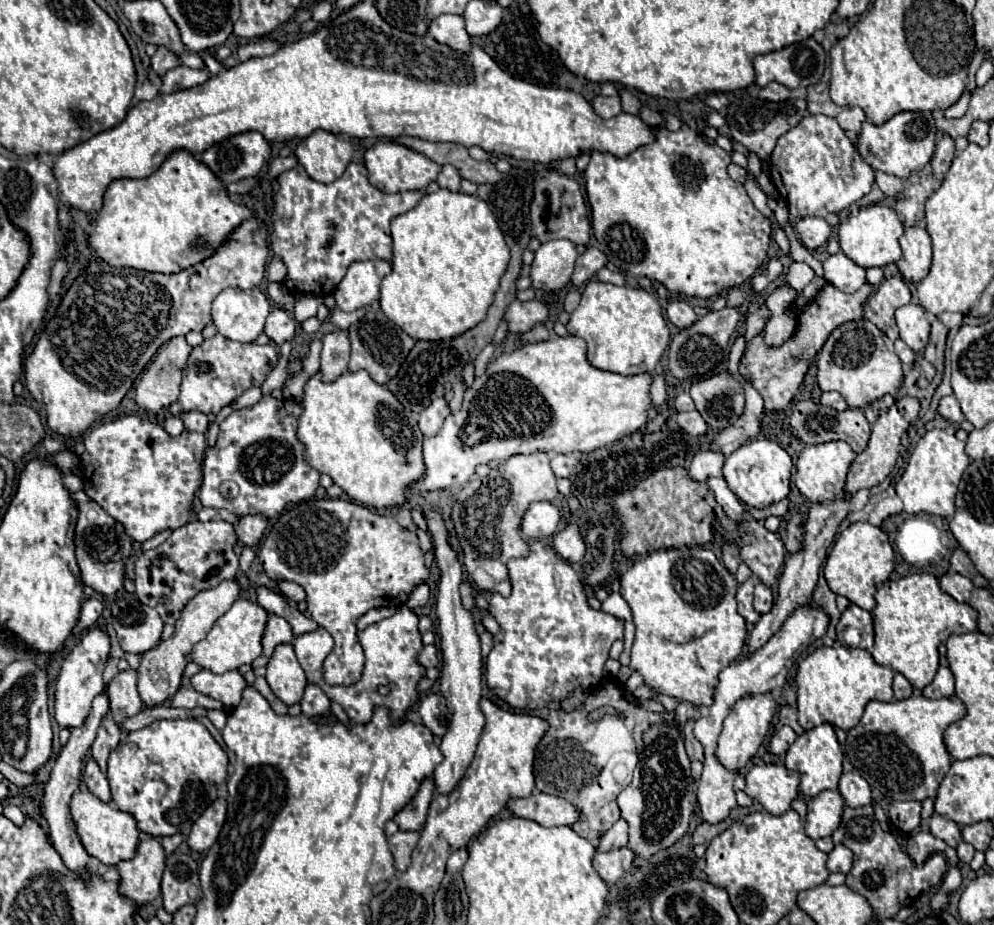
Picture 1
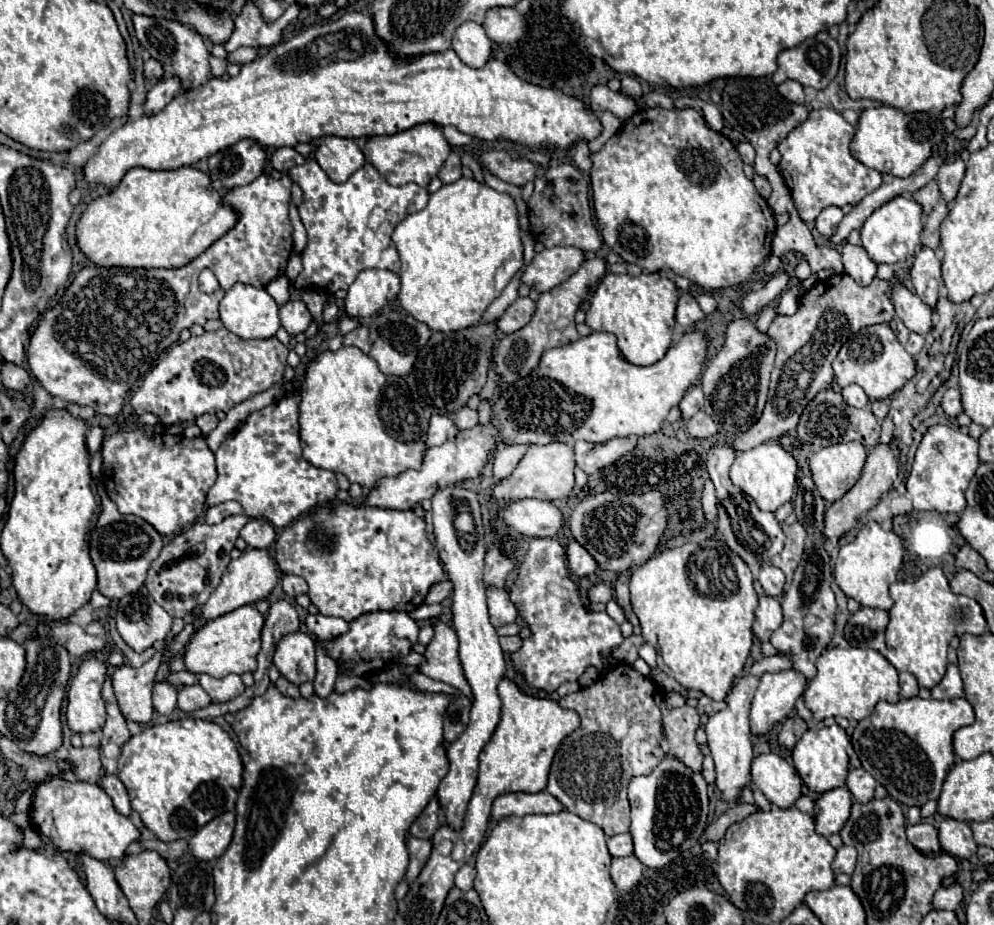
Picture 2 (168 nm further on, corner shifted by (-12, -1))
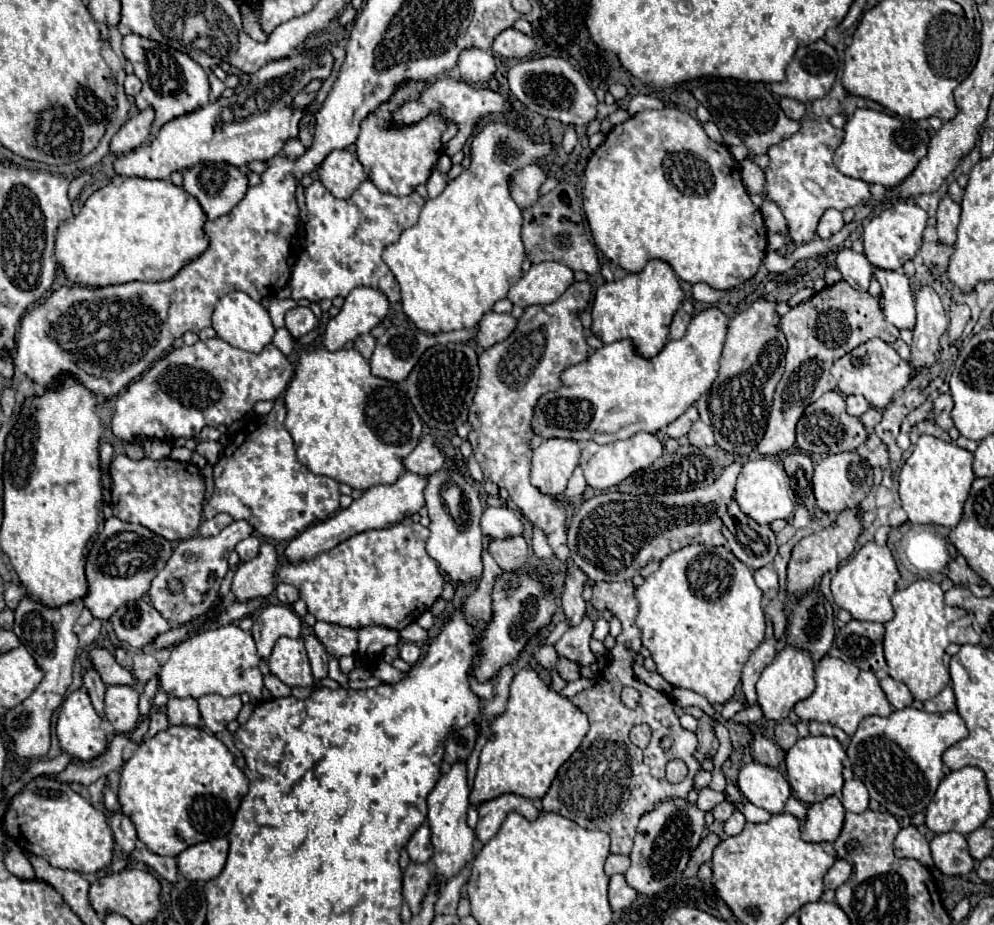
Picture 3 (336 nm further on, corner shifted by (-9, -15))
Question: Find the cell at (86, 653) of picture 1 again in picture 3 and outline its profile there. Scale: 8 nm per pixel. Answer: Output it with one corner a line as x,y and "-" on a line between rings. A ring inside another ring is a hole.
85,688
69,694
59,710
55,734
69,756
87,762
107,750
107,736
101,730
103,718
91,706

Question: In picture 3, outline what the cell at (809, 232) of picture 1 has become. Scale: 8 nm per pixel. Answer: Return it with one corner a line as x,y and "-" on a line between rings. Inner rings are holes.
829,208
829,210
825,210
825,214
819,220
817,234
819,234
819,238
825,240
825,238
831,238
833,234
837,234
843,226
845,226
845,222
843,222
841,212
835,208

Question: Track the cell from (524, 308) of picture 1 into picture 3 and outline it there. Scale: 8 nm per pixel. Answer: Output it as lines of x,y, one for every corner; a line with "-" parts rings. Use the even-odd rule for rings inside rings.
487,312
481,322
477,324
477,346
481,348
491,348
499,340
505,340
513,330
515,330
517,320
511,314
497,314
497,312

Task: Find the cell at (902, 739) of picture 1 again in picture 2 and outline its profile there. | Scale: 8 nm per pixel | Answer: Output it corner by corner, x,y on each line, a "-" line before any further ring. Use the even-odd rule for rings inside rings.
908,698
900,700
896,704
890,702
878,702
876,710
858,722
852,734
852,746
864,766
864,770
878,780
888,794
904,804
904,806
924,806
928,800
938,800
942,784
948,776
948,772
956,764
954,748
952,748
952,736
958,728
968,726
974,722
974,710
966,698
954,698
954,700
934,700
934,698

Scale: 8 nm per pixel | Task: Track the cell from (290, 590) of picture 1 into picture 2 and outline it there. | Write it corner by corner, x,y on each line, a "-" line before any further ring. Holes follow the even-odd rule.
284,576
284,578
282,578
282,588
284,588
284,592
286,592
290,598
296,598
296,596
308,592
308,584
306,584
306,580
300,578
300,576

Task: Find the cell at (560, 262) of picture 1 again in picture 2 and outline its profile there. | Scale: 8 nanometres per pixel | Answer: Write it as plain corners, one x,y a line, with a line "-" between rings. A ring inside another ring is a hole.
554,246
538,252
526,268
522,282
538,292
548,292
568,280
584,262
584,252
574,246

